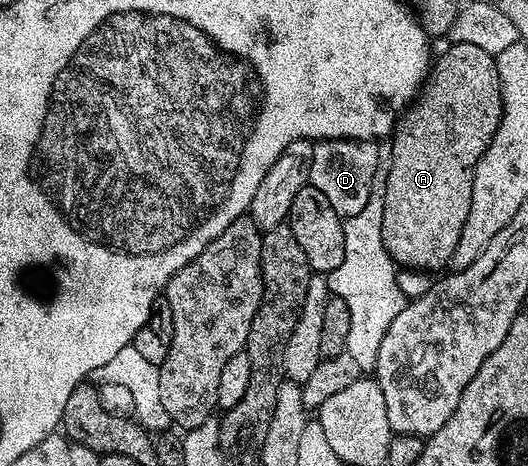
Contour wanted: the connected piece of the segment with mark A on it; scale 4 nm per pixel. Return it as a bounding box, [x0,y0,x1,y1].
[383,42,501,272]

